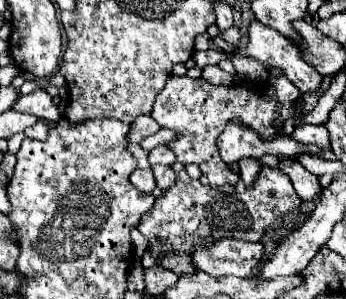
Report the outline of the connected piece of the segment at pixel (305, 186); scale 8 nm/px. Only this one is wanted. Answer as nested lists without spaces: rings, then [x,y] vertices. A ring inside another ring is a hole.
[[[282,162],[280,168],[290,176],[292,184],[294,184],[294,190],[296,194],[308,202],[308,200],[314,200],[320,192],[322,192],[322,186],[318,182],[318,178],[314,174],[310,174],[302,164],[292,164],[292,162]]]

